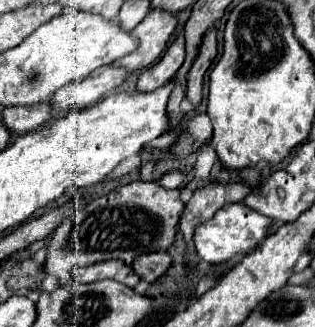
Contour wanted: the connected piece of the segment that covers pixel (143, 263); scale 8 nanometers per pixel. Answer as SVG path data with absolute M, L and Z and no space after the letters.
M158 251L158 253L146 253L142 257L136 257L132 263L132 269L140 275L142 281L154 283L158 277L166 273L170 263L172 263L170 255L166 251Z

